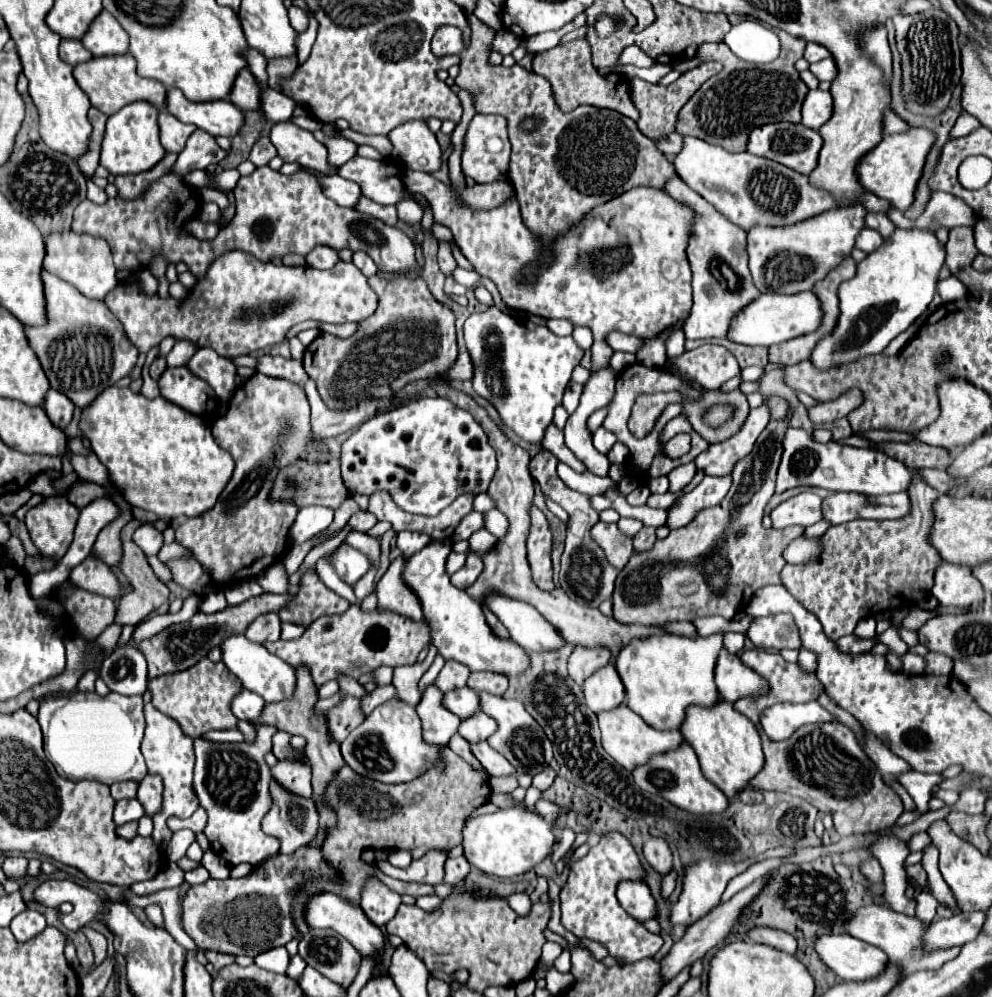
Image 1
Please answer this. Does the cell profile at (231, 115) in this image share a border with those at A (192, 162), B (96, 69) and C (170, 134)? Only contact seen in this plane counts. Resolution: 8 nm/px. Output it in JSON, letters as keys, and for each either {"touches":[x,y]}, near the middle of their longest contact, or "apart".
{"A":{"touches":[206,131]},"B":{"touches":[165,98]},"C":{"touches":[179,119]}}

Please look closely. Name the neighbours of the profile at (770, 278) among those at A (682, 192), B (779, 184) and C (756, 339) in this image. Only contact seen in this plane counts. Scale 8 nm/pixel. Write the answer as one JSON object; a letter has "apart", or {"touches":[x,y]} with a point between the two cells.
{"A":{"touches":[748,264]},"B":{"touches":[793,223]},"C":{"touches":[786,293]}}

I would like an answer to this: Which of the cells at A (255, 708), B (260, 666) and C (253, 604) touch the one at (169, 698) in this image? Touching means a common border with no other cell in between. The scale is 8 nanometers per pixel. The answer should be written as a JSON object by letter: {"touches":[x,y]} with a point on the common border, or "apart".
{"A":{"touches":[231,705]},"B":{"touches":[233,674]},"C":{"touches":[177,671]}}

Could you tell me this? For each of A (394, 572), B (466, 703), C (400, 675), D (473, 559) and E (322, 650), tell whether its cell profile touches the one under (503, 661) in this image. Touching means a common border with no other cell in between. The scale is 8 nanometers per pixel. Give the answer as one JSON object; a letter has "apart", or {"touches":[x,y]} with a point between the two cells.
{"A":{"touches":[412,588]},"B":"apart","C":{"touches":[434,645]},"D":{"touches":[455,585]},"E":{"touches":[429,625]}}

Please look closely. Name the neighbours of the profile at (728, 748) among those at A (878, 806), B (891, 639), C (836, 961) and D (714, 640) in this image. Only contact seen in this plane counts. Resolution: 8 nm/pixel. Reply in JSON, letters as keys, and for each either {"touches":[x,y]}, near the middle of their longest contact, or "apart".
{"A":{"touches":[762,753]},"B":"apart","C":"apart","D":{"touches":[696,706]}}

